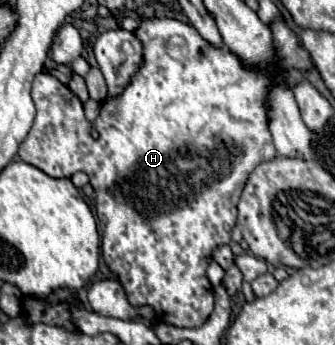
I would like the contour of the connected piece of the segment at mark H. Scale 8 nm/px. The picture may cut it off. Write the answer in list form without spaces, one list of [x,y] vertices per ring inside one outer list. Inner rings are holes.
[[[142,17],[142,25],[136,31],[136,35],[144,45],[144,63],[142,63],[140,71],[134,75],[134,79],[126,85],[126,89],[120,97],[106,99],[102,103],[100,117],[94,123],[86,121],[82,103],[70,91],[68,85],[60,83],[50,73],[38,73],[34,77],[32,89],[34,89],[34,103],[36,103],[36,119],[34,119],[30,133],[20,143],[18,155],[22,157],[22,161],[42,169],[44,173],[48,173],[50,177],[56,177],[56,179],[72,177],[76,171],[84,171],[90,177],[90,185],[96,191],[96,215],[98,215],[98,227],[100,227],[100,235],[102,235],[102,255],[122,257],[122,279],[128,279],[128,301],[132,305],[152,305],[160,313],[162,323],[170,323],[174,327],[200,327],[200,325],[204,325],[204,321],[210,317],[210,313],[214,309],[214,289],[206,277],[206,267],[212,259],[212,251],[220,243],[230,243],[230,231],[236,225],[236,205],[238,205],[242,187],[246,183],[246,175],[250,175],[250,171],[258,163],[262,163],[262,159],[272,159],[276,155],[276,149],[270,139],[270,131],[266,127],[266,91],[270,89],[270,75],[268,75],[268,71],[246,69],[242,65],[242,61],[234,53],[230,53],[226,47],[222,47],[222,49],[210,47],[210,43],[206,43],[206,39],[202,39],[202,35],[198,35],[198,31],[192,25],[180,23],[176,19]],[[176,37],[180,37],[184,41],[184,51],[180,51],[180,55],[174,57],[170,53],[168,45],[182,43],[182,41],[176,41]],[[90,129],[96,129],[100,133],[100,137],[96,141],[90,137]]]

